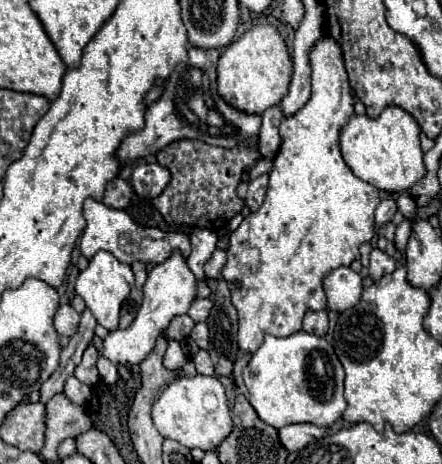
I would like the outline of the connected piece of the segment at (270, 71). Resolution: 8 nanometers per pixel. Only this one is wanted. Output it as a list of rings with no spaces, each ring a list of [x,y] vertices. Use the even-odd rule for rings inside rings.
[[[259,24],[223,50],[217,64],[217,90],[221,98],[235,110],[263,114],[267,108],[279,104],[281,98],[289,92],[291,72],[293,60],[277,28]]]

